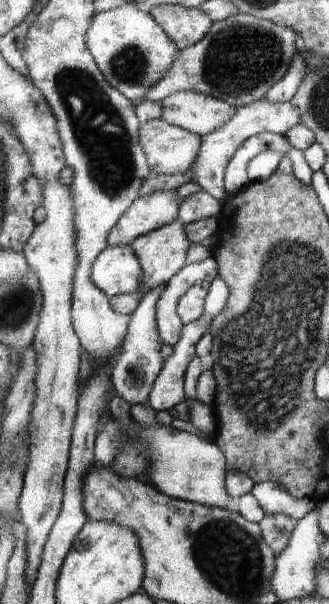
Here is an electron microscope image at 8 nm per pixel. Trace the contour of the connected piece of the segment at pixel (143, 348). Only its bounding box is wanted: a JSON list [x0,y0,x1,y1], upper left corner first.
[112,284,167,406]

